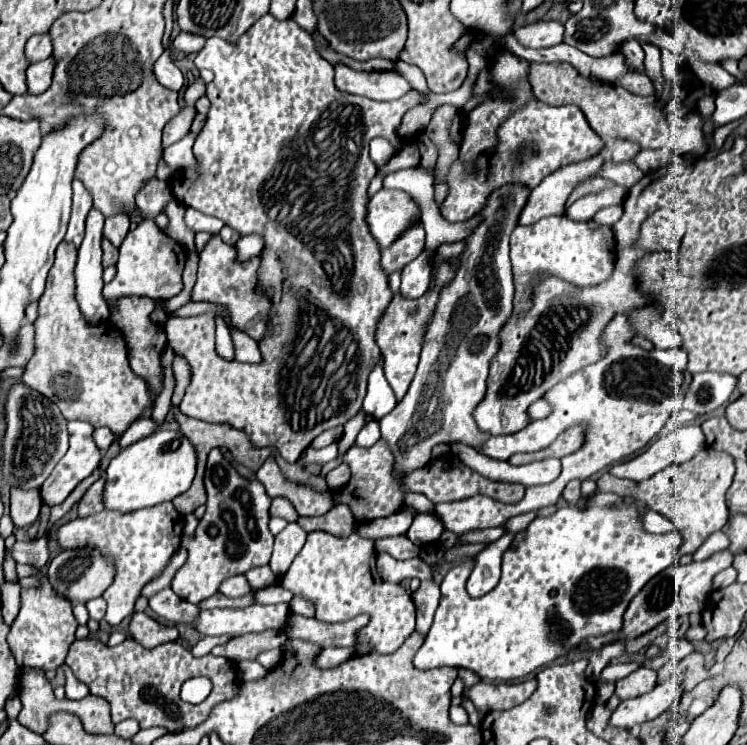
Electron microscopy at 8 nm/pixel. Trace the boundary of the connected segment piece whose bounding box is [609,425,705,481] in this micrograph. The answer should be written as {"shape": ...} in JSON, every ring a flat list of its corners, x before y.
{"shape":[[683,425,683,427,677,427,673,433,669,433,667,437,657,439,641,455,633,457,625,463,613,465,609,469,609,473,615,477,643,481,673,463,689,461,703,447,705,447,705,435,703,435,701,427,699,425]]}

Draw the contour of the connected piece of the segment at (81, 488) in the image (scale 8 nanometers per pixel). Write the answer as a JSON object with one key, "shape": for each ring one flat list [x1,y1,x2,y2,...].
{"shape":[[99,465,99,467,97,467,97,471,93,471,93,475,91,475,91,477,83,479,83,481,73,489,73,493,71,493,63,503,59,503,59,505,51,507,51,523,53,523,53,521,57,521,57,519,61,519,61,517,63,517,63,515,65,515,65,513,67,513,67,511,69,511,69,509,71,509,71,507,81,499,81,495,85,493,85,489,87,489,87,487,89,487,97,477,101,477,101,473,103,473,103,471,101,471,101,465]]}

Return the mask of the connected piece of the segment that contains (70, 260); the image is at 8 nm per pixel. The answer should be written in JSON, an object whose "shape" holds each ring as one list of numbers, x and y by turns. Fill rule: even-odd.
{"shape":[[61,241,55,263,49,271,47,289,39,299,39,317,35,319,35,353,29,359,23,381,27,387,49,397,61,409,65,419,85,419,93,427,109,427,121,435,151,403,147,385,137,377,127,359,127,345,111,321,91,325,75,299,73,267,77,247]]}

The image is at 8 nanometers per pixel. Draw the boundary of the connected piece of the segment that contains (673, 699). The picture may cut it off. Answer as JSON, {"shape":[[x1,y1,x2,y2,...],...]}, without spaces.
{"shape":[[677,671,673,673,671,679,657,685,651,693,621,701,619,707,611,713,609,725,631,729,633,725,651,721,661,713,669,711,671,707,679,705,681,697,683,697,683,683,681,683,681,673]]}

